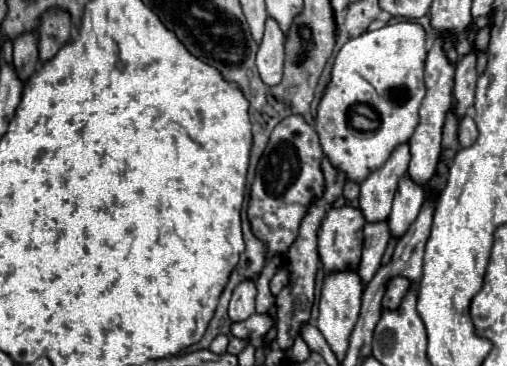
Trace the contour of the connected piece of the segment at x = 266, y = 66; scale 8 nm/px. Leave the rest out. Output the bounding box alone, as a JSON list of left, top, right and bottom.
[257,18,285,86]

